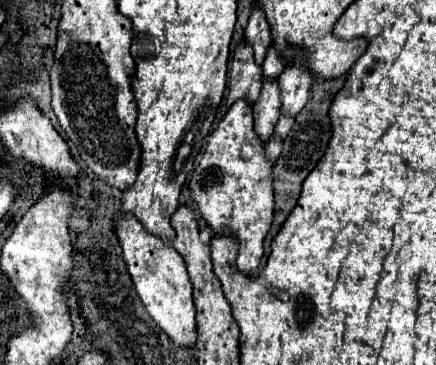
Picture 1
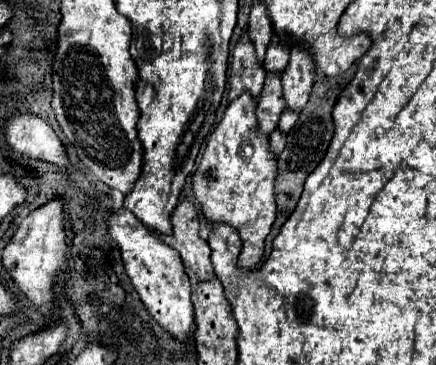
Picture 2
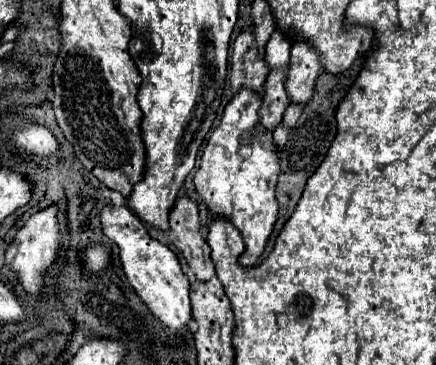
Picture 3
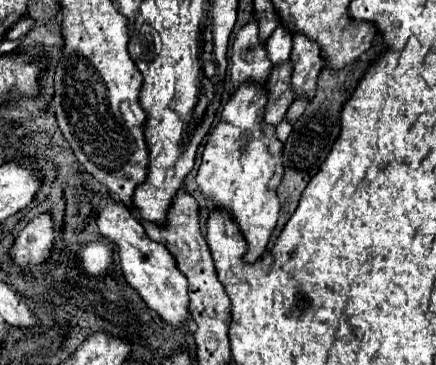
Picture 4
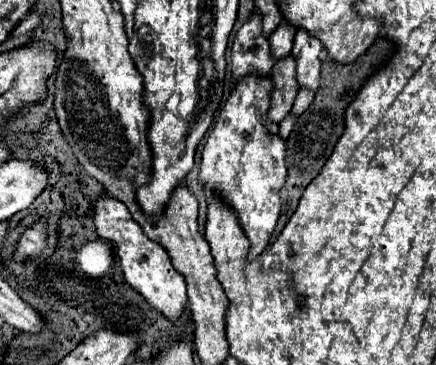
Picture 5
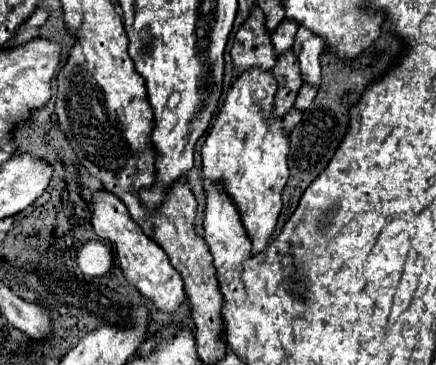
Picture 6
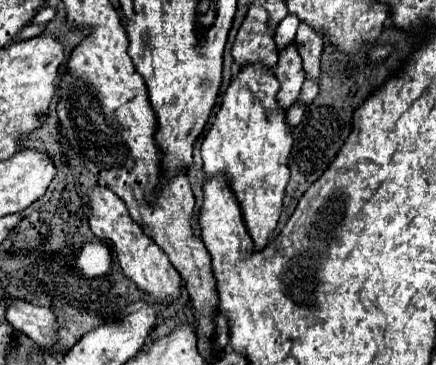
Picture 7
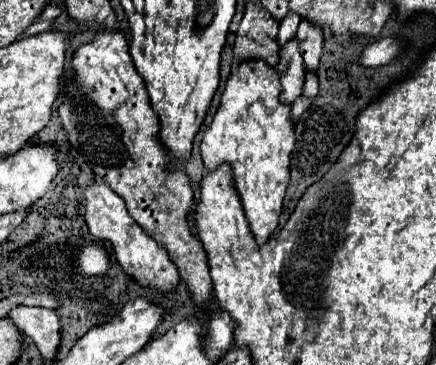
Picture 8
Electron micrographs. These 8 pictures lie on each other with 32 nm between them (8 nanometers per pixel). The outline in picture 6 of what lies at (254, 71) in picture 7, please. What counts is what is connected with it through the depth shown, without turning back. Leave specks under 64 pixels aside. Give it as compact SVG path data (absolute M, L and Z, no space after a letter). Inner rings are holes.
M248 68L242 72L232 88L226 94L224 106L220 108L214 126L210 128L204 144L202 144L202 176L206 182L222 182L234 204L238 206L238 212L242 216L242 224L252 240L252 254L260 254L268 238L272 236L280 210L282 210L282 190L288 182L288 164L286 156L290 152L290 136L284 132L282 118L276 118L274 112L274 94L278 90L278 82L268 70L262 68Z

